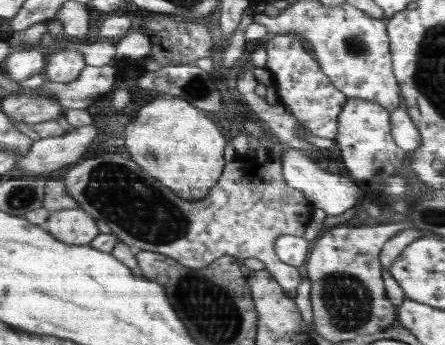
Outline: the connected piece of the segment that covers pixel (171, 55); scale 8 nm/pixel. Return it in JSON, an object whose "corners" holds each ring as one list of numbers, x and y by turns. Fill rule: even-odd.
{"corners":[[152,17,144,24,144,34,150,38,152,49,145,56,150,62,158,62,160,68,170,66,171,64,192,64,194,65,198,58,206,58,212,52,212,35,208,31,206,23,201,22,178,22,174,20,166,20,164,17]]}

